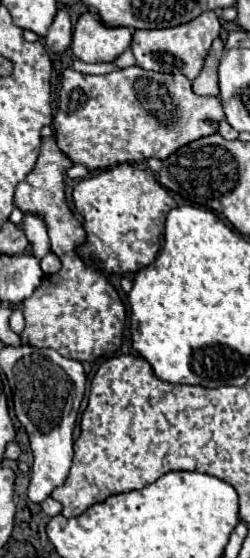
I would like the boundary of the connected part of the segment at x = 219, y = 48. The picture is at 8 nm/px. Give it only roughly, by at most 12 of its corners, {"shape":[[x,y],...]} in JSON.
{"shape":[[215,39],[199,77],[193,79],[197,95],[219,95],[217,65],[223,41]]}

